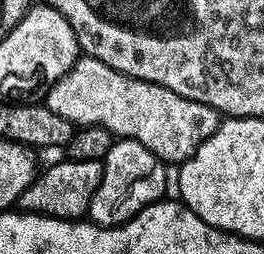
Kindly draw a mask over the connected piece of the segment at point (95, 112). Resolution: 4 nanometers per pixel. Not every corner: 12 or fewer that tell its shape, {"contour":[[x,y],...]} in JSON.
{"contour":[[81,55],[47,89],[73,126],[189,160],[221,113]]}

